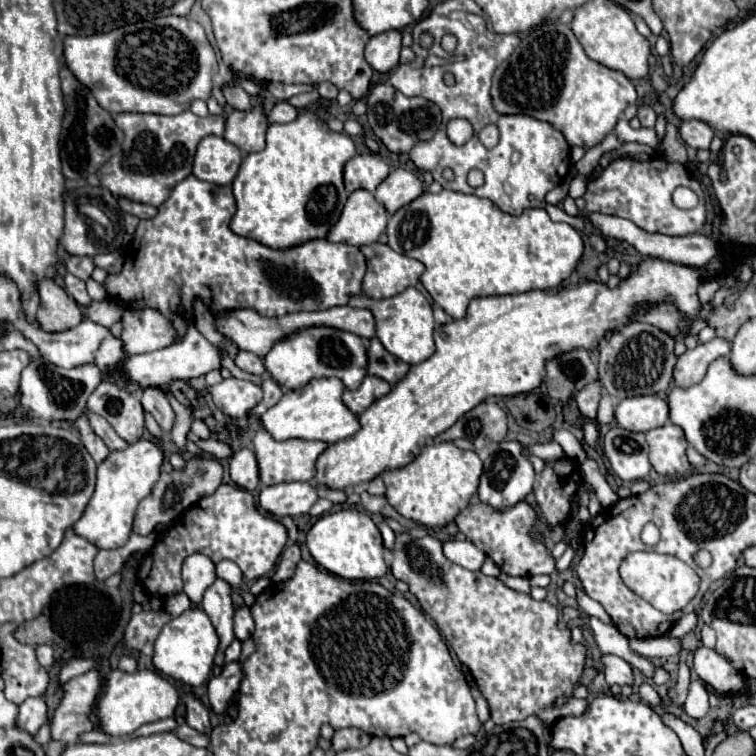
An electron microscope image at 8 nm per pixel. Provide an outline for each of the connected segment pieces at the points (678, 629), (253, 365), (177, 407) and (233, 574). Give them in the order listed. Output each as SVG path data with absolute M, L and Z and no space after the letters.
M689 613L684 615L677 623L672 627L671 631L665 635L667 638L682 637L685 634L692 631L697 623L697 615L695 613Z
M239 351L237 359L235 359L235 365L247 373L253 373L253 375L261 375L265 373L265 365L263 365L263 359L261 357L255 357L253 353L247 353L247 351Z
M167 395L167 397L169 397L171 407L175 411L175 423L173 423L173 429L171 429L171 437L173 437L173 443L185 453L185 441L187 441L187 433L191 429L193 417L191 417L191 411L183 403L179 403L173 395Z
M221 561L221 563L217 563L217 577L223 579L231 587L231 591L243 595L243 589L241 589L243 573L241 573L241 569L233 561Z

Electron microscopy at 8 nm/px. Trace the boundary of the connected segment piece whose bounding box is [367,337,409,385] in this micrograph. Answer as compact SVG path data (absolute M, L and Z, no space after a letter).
M377 337L371 339L371 343L367 347L367 357L369 357L369 373L373 377L387 381L389 385L399 383L409 371L409 365L399 361L397 357L391 357L391 353L387 353L383 349L383 345L379 345Z

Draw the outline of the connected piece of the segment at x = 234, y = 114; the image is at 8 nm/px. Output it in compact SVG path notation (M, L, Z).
M261 105L249 109L247 113L231 109L225 123L225 139L233 143L241 153L253 153L265 149L265 131L267 131L267 115Z

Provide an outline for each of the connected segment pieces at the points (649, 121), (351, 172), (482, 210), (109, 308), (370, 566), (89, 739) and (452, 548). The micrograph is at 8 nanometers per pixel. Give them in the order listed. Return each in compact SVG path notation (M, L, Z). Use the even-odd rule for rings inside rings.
M641 105L639 111L637 111L637 117L641 121L641 127L653 127L655 125L655 119L657 119L655 111L649 105Z
M355 155L345 163L345 189L375 191L375 187L389 175L389 165L377 155Z
M447 189L437 195L423 193L409 205L401 207L397 213L391 215L385 233L389 237L387 245L393 251L413 257L425 265L421 283L429 291L433 301L451 319L463 319L469 301L475 297L513 295L527 293L533 289L555 289L561 281L571 275L583 253L581 235L567 223L553 223L545 209L525 209L519 217L511 217L509 213L503 213L497 205L493 205L489 199Z
M115 299L99 301L99 303L93 301L89 305L89 309L87 309L89 319L95 321L95 323L99 323L99 325L103 325L103 327L107 327L107 329L111 329L113 323L119 321L121 313L123 313L123 305L119 301L115 301Z
M341 509L323 515L307 533L307 547L313 559L333 575L343 579L379 579L385 575L387 565L383 559L385 547L381 533L367 513L355 509Z
M87 731L87 733L79 735L79 741L81 743L107 743L107 741L111 741L111 737L107 737L101 731Z
M449 539L443 543L443 553L449 561L453 561L469 571L479 571L485 561L485 553L481 549L477 549L471 541Z

